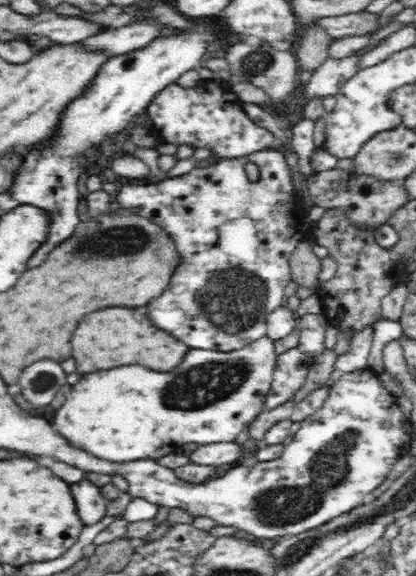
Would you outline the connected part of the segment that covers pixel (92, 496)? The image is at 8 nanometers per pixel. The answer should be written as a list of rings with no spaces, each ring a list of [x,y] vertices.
[[[82,479],[78,485],[70,485],[76,508],[76,515],[84,528],[94,527],[104,521],[108,515],[106,506],[110,502],[100,494],[100,488],[87,479]]]

